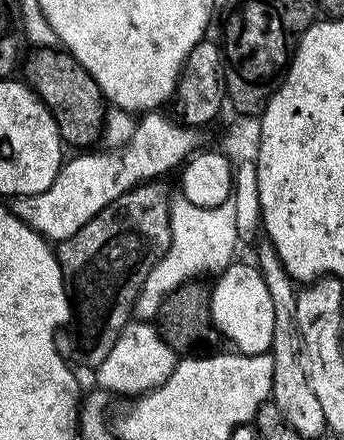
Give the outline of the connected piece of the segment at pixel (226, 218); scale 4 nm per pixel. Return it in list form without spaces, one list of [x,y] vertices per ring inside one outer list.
[[[176,192],[170,198],[170,248],[158,264],[146,276],[146,284],[136,297],[134,314],[140,318],[155,319],[160,306],[182,284],[199,279],[200,274],[218,276],[227,266],[231,266],[236,254],[236,241],[240,238],[240,222],[236,219],[235,197],[228,198],[221,206],[202,208],[190,204],[182,192]]]

